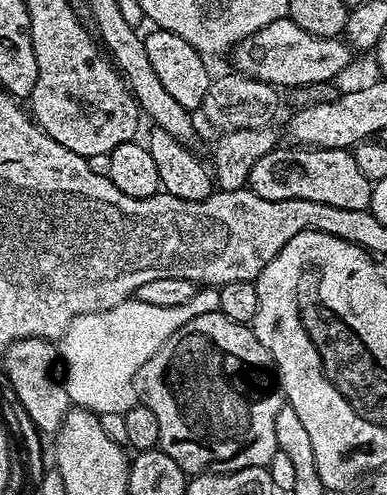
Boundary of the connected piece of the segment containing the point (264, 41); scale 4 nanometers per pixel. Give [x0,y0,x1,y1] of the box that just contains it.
[233,16,352,88]

